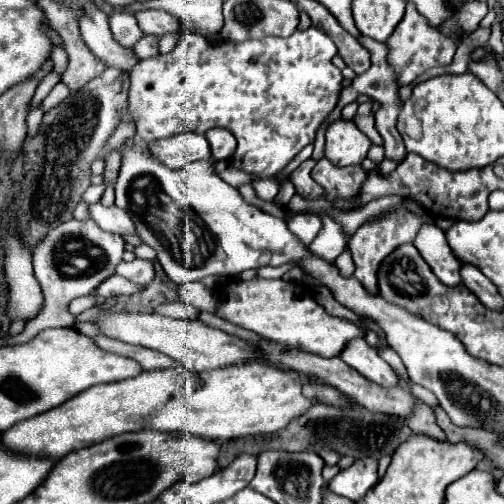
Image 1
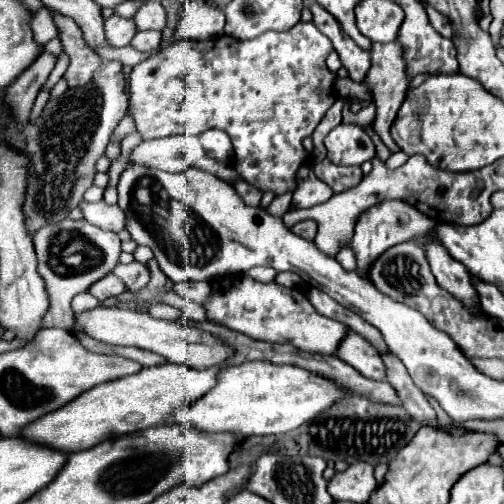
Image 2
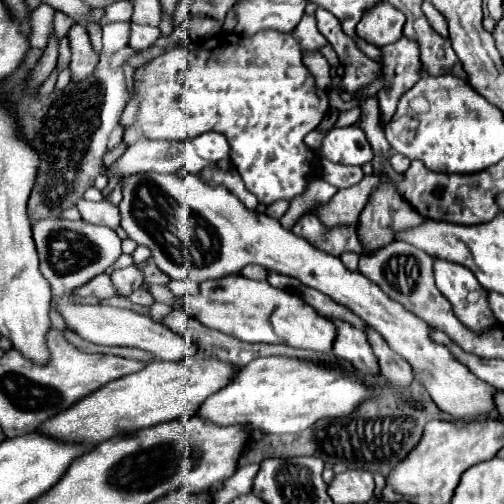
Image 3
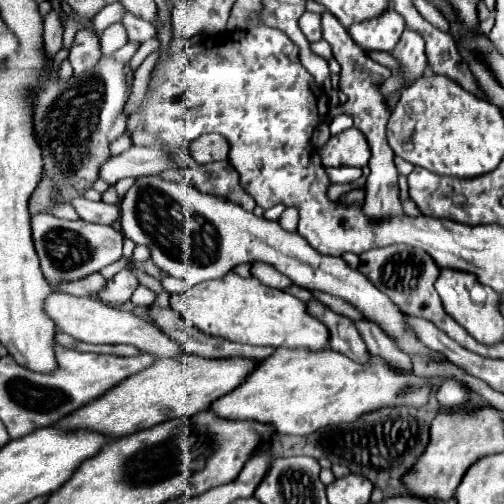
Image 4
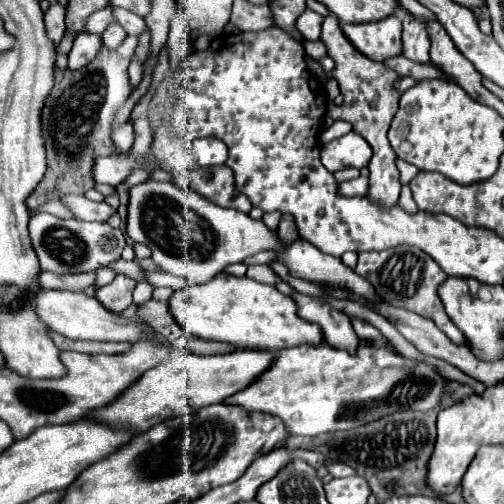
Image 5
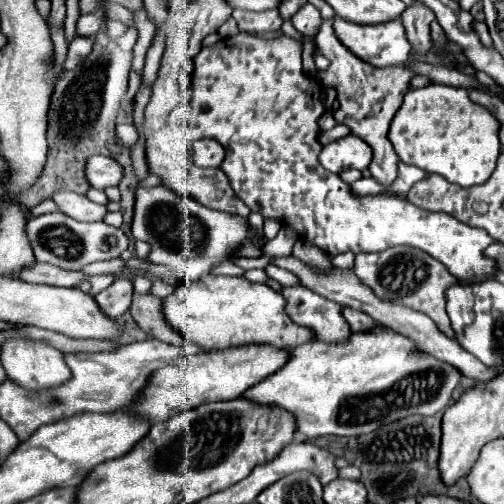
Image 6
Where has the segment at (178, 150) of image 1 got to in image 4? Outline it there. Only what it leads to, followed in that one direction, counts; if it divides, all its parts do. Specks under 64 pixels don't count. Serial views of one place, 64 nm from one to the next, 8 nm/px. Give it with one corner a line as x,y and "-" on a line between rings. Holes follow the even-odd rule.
158,144
132,146
124,154
108,158
100,166
100,178
108,184
116,184
118,180
128,176
160,174
166,168
172,168
172,162
166,158
166,152

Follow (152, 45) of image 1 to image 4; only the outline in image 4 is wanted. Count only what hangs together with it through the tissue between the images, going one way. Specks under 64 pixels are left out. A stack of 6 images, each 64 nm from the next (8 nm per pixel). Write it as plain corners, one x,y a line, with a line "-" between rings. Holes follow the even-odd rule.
124,12
124,16
122,16
120,22
126,28
128,38
134,40
134,42
140,42
140,44
146,42
146,40
150,40
150,38
154,38
154,34
156,34
156,30
154,30
154,26
150,22
146,22
142,18
136,18
130,12

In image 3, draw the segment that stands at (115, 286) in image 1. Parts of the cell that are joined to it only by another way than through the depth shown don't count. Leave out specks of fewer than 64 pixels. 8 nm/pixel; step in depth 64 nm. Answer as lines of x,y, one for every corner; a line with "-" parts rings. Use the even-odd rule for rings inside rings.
100,274
100,276
94,276
92,280
88,280
88,284
76,288
74,296
96,296
98,300
104,300
104,298
110,298
114,294
114,286
110,282
110,276
108,274

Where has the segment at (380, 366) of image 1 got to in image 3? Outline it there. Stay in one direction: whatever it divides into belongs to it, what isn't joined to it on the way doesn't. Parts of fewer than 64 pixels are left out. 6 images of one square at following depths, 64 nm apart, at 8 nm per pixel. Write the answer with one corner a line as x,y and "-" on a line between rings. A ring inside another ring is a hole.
332,320
332,322
336,324
336,340
332,352
342,360
352,362
364,376
376,374
378,360
366,340
366,334
348,322
342,320

